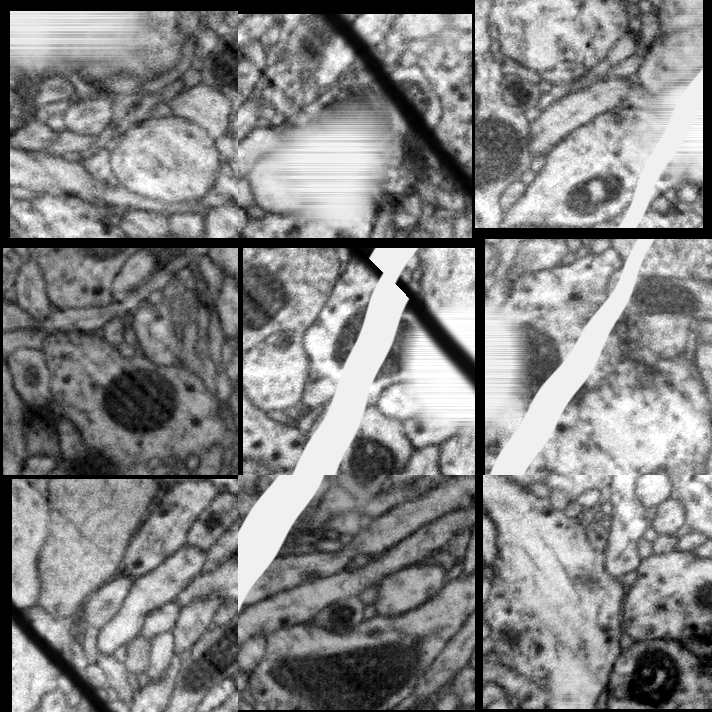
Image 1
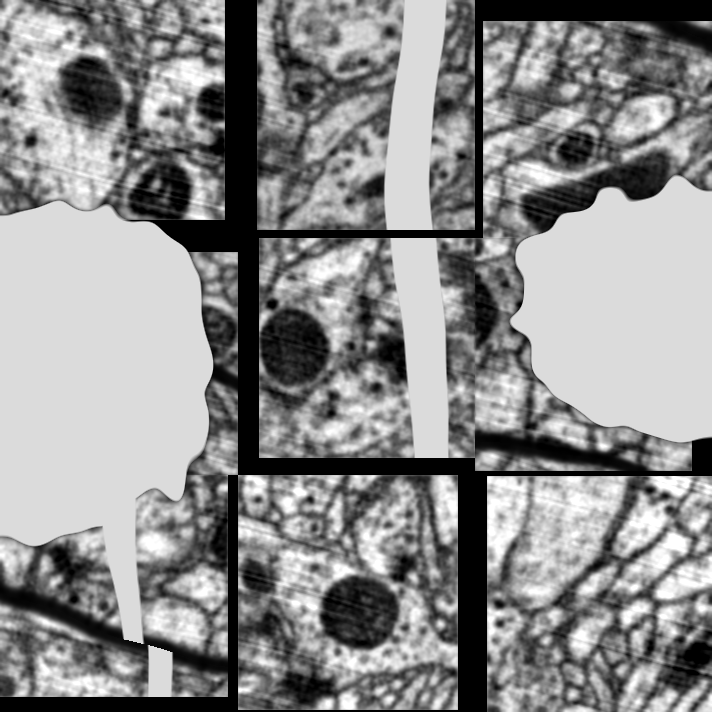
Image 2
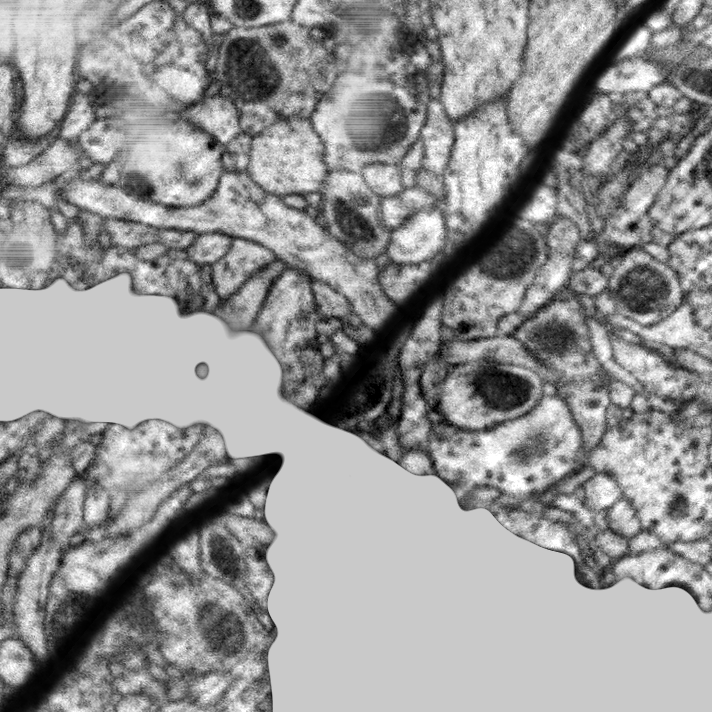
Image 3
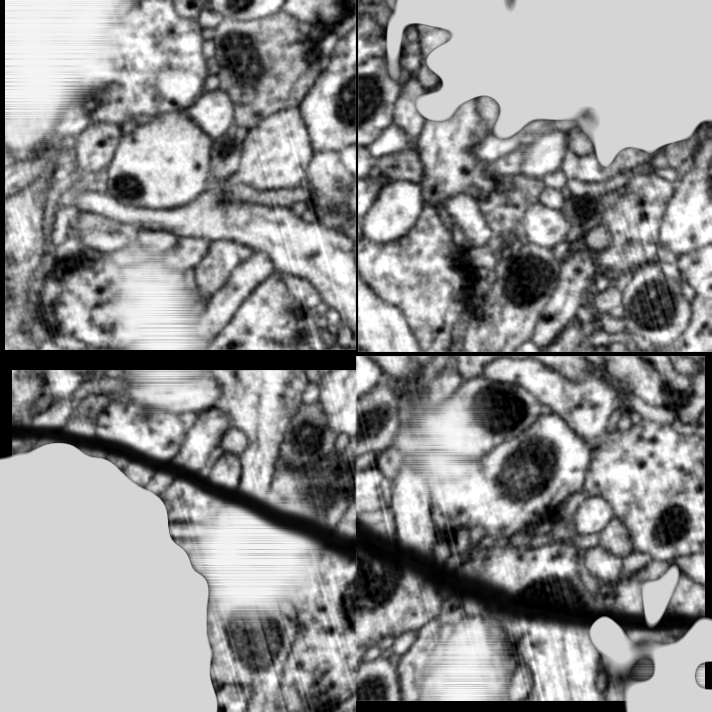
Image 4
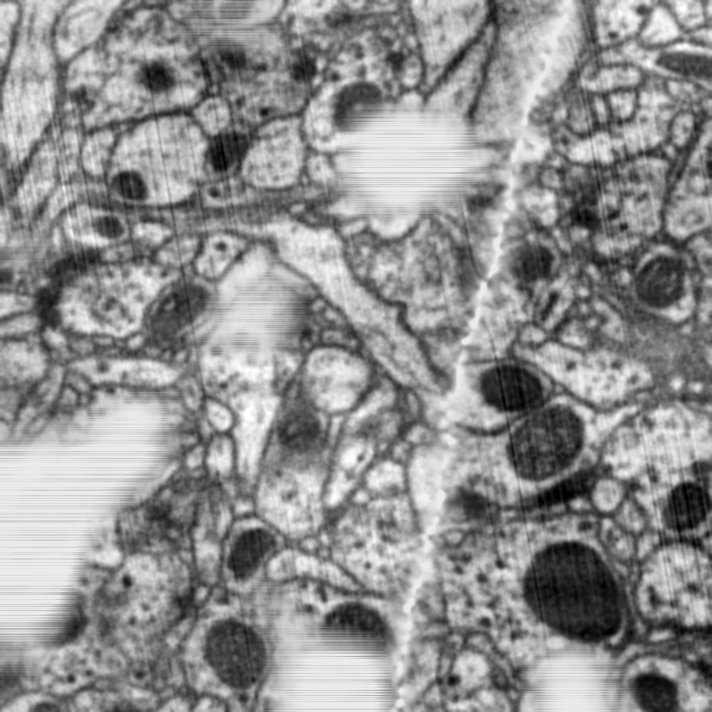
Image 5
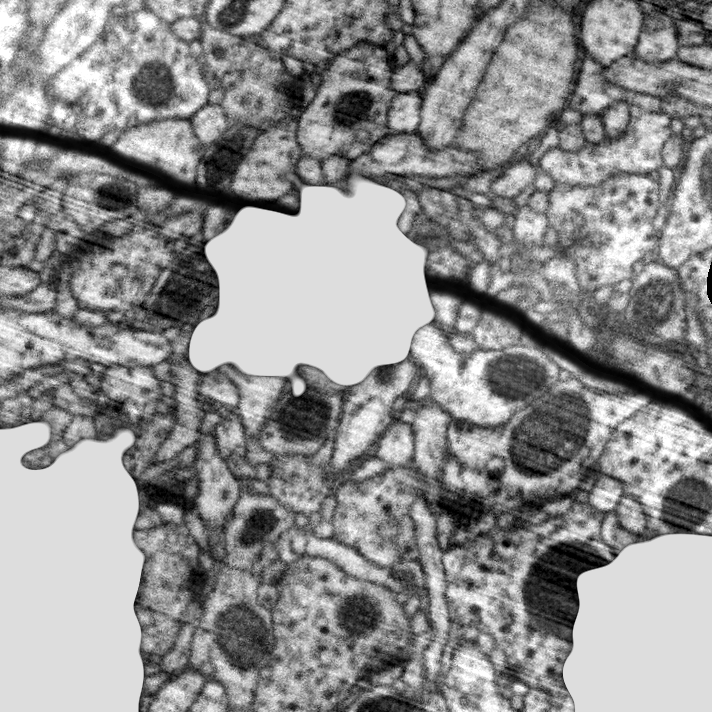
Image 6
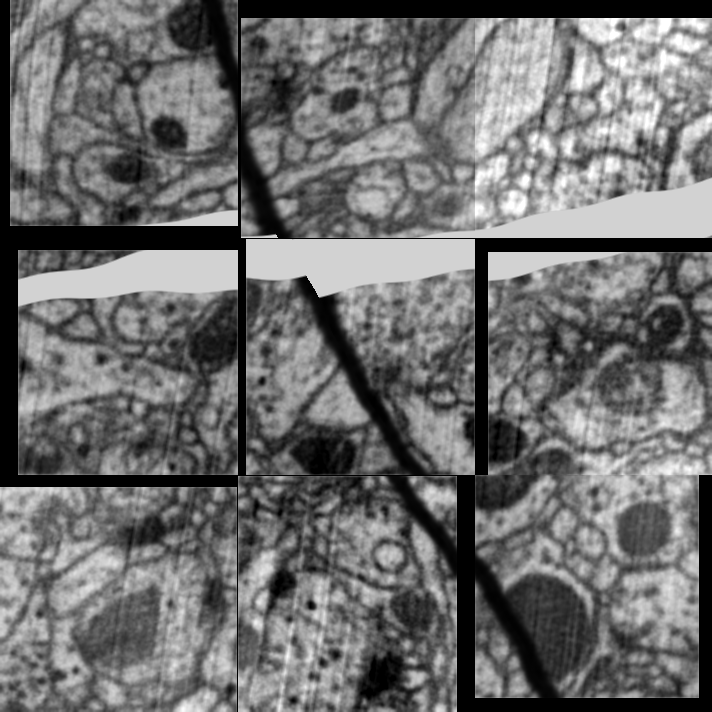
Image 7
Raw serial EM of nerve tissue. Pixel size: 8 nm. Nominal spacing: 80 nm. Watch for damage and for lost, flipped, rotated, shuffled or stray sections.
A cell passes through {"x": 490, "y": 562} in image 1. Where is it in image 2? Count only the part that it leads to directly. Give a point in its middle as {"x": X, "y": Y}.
{"x": 451, "y": 509}

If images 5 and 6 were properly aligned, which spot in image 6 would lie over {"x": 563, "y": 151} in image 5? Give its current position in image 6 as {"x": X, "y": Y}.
{"x": 555, "y": 177}

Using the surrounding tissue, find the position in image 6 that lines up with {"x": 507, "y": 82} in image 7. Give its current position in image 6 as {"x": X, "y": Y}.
{"x": 517, "y": 92}

